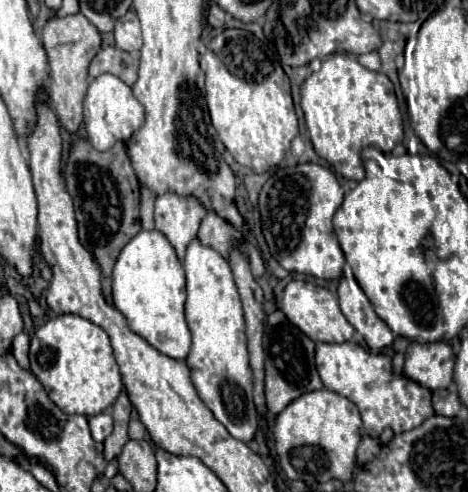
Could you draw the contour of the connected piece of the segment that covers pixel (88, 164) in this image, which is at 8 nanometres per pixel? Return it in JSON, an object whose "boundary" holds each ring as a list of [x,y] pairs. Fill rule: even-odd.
{"boundary":[[[89,141],[73,143],[67,167],[67,189],[75,201],[75,215],[79,223],[81,243],[95,255],[101,265],[101,283],[107,301],[111,299],[111,271],[121,249],[141,231],[139,221],[139,183],[127,159],[125,145],[117,143],[107,151],[97,151]]]}

